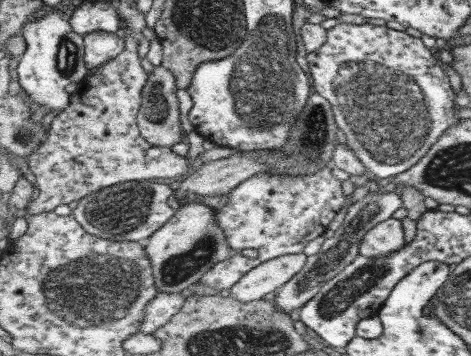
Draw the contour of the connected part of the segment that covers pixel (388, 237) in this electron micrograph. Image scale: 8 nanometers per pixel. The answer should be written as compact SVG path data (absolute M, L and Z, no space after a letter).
M391 218L378 223L365 234L361 241L360 254L370 259L388 257L398 253L405 245L403 221Z

